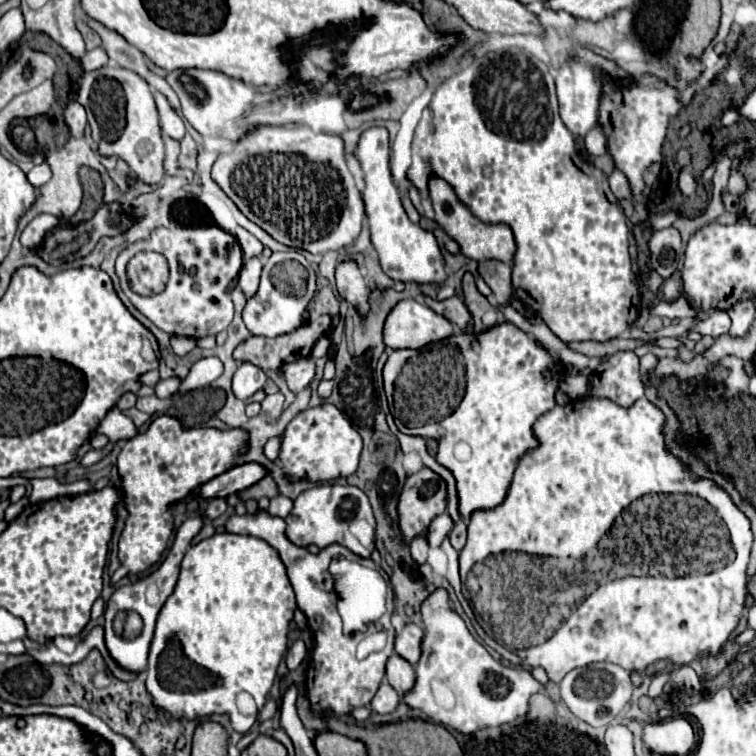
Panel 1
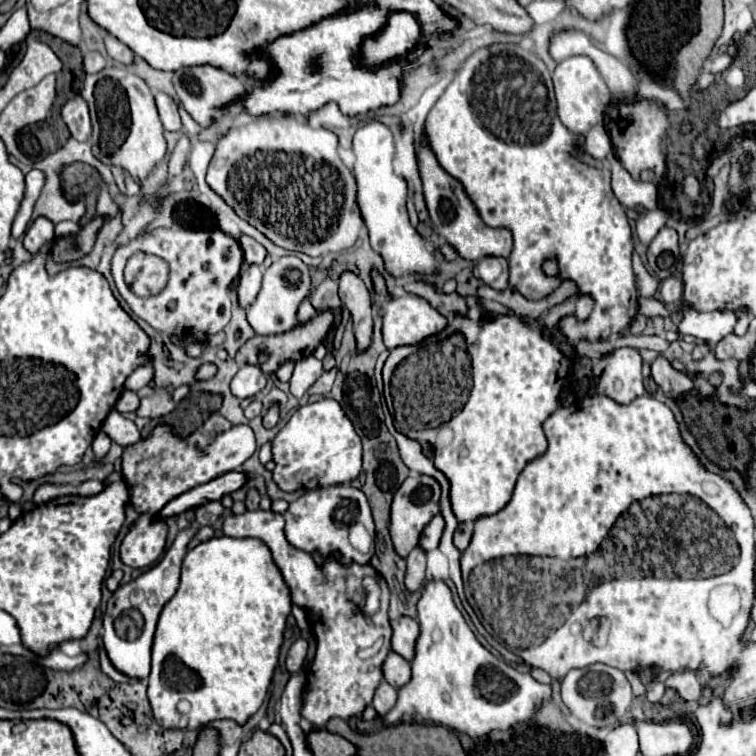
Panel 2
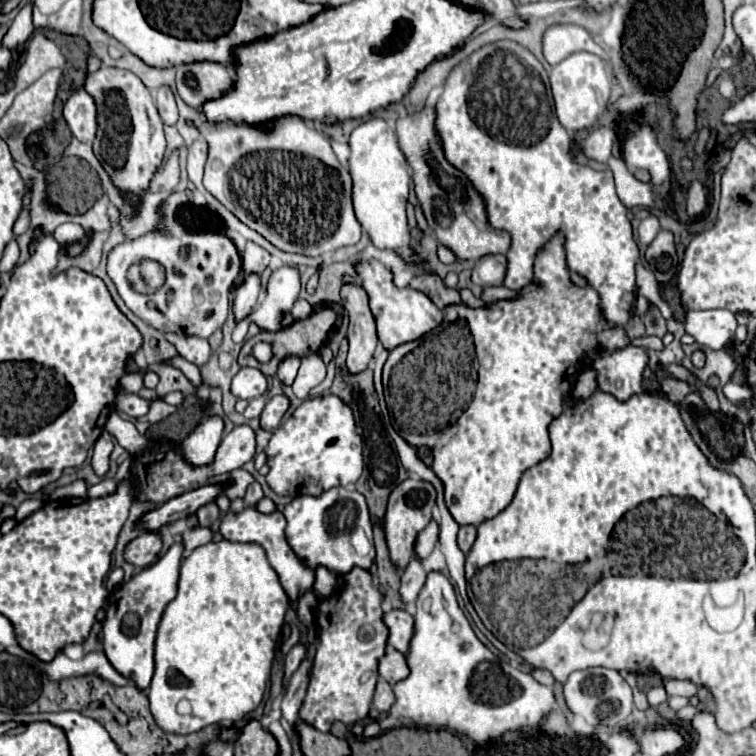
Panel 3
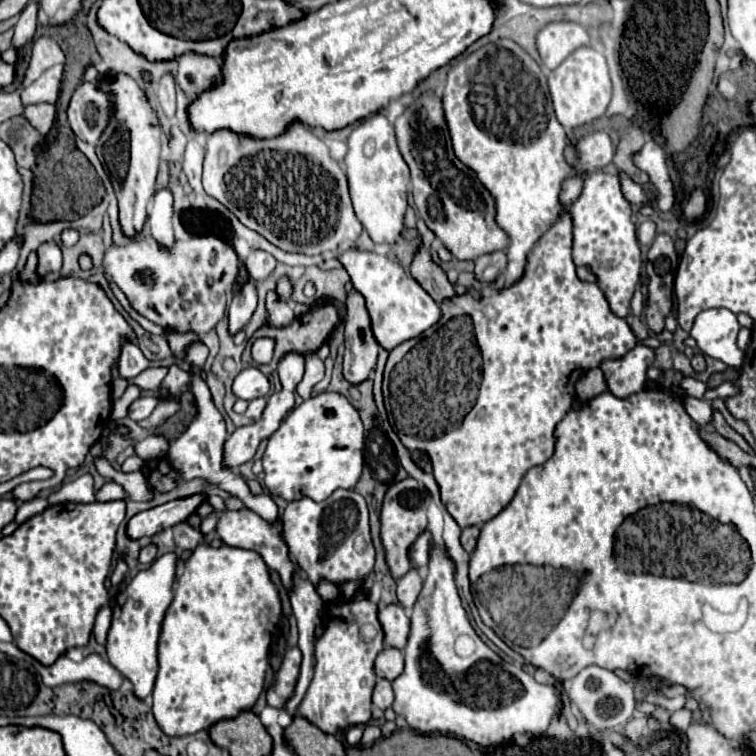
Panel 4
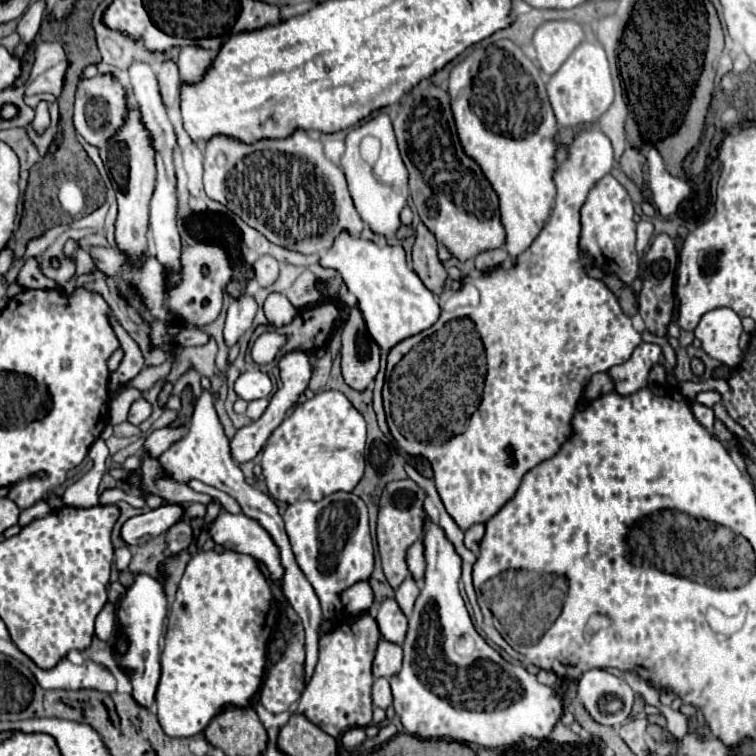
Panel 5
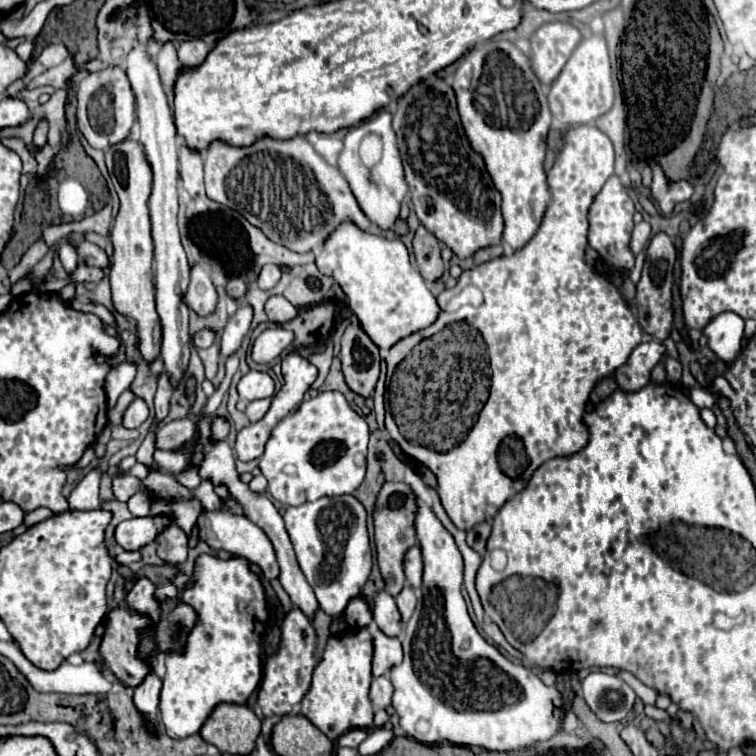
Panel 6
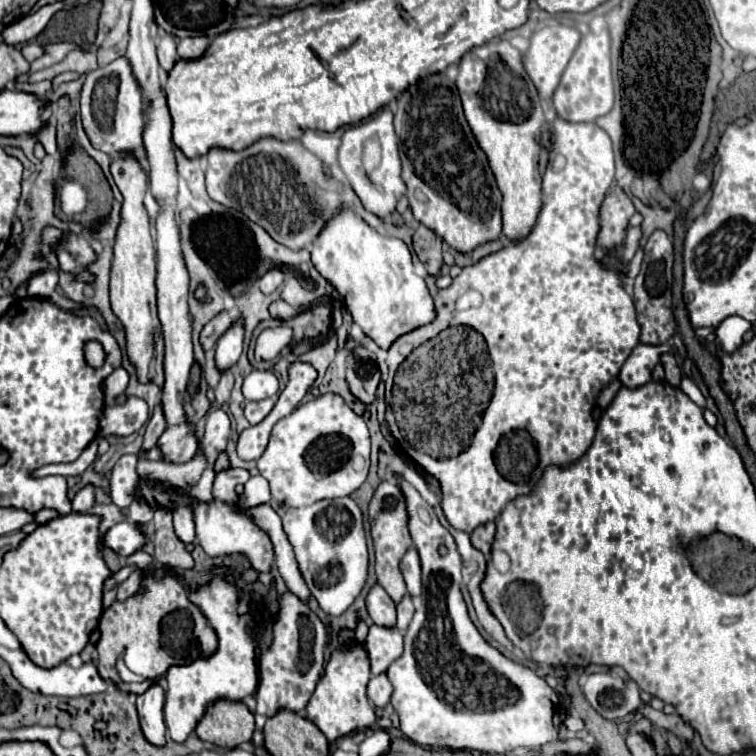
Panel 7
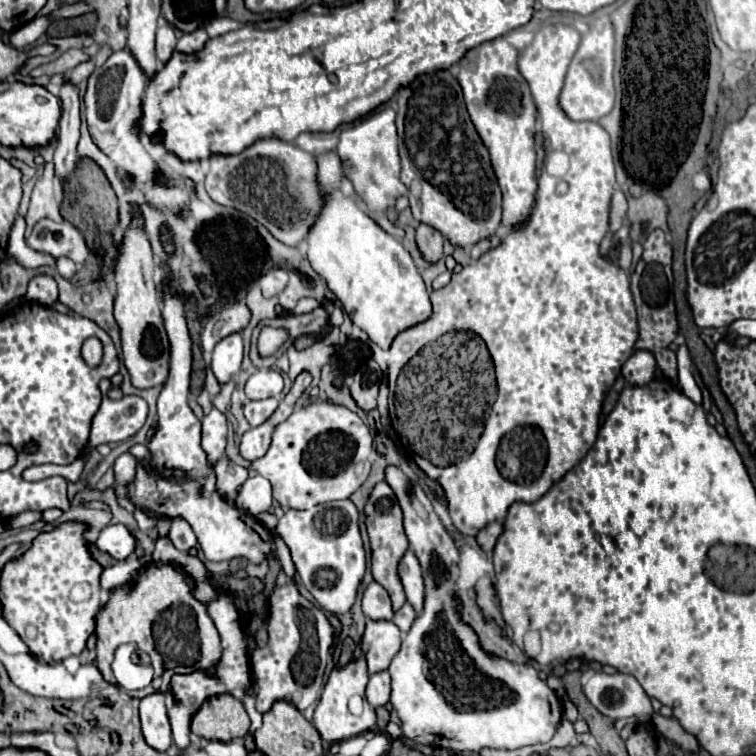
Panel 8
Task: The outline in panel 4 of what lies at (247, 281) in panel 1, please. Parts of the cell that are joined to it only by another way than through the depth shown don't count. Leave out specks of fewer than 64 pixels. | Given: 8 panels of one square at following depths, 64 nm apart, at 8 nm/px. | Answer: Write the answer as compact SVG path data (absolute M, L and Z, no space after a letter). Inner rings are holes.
M248 282L244 288L234 296L230 308L228 308L228 332L234 336L236 332L244 330L256 310L256 290L254 284Z

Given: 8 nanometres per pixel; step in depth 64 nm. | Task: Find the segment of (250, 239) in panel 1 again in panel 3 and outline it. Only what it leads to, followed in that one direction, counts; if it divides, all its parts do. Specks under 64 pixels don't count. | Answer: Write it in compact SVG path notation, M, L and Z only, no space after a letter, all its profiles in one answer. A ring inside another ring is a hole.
M248 242L248 244L246 244L246 250L244 250L244 254L242 254L244 272L246 272L246 274L252 274L252 272L262 274L262 272L268 268L268 264L270 264L270 254L268 254L264 248L256 246L254 242Z

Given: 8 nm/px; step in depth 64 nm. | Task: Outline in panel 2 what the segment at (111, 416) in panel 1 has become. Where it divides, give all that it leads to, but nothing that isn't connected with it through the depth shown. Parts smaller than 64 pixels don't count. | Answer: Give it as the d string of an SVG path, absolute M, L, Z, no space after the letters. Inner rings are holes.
M112 410L108 414L108 418L102 424L102 430L110 436L112 442L120 444L122 448L140 442L140 430L136 428L136 424L132 420L126 420L118 410Z

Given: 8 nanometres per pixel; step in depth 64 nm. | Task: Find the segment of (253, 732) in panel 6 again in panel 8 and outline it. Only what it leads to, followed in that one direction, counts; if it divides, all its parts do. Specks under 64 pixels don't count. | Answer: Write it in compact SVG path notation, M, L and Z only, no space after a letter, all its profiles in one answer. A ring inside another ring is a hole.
M220 694L204 700L194 712L190 730L206 740L232 740L242 738L248 732L250 718L238 698L232 694Z

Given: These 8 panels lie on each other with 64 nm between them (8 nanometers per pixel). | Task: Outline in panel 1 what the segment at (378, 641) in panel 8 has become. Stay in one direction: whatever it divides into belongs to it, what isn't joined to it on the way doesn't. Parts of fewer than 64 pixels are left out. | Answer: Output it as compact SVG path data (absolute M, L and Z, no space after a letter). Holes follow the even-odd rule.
M392 654L386 662L386 678L396 688L400 696L404 696L414 686L414 668L398 654Z

